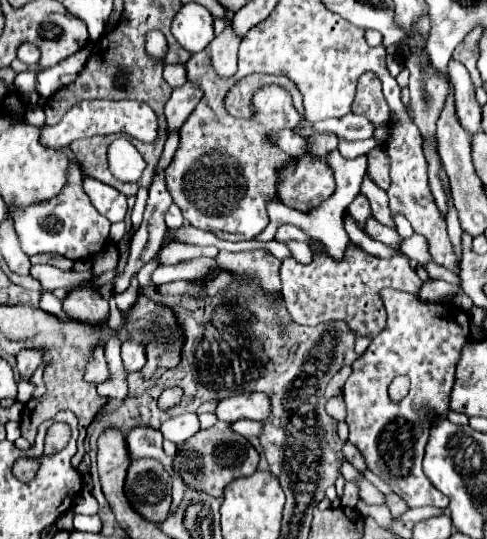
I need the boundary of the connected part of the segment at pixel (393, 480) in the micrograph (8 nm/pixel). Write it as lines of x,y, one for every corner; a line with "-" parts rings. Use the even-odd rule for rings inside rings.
382,288
380,298
384,302
384,308
388,312
388,324
386,328
372,338
368,350
354,360
352,374
344,384
342,396
346,402
346,424
350,430
348,440
362,452
366,460
366,468
372,470
378,478
382,478
392,492
396,492
410,508
418,506
436,506
446,508
448,498
436,490
430,480
422,472
422,458
424,458
424,446
428,442
428,418
426,410
438,412
442,418
448,414
448,398
454,384
454,368
462,354
462,346
468,342
468,314
460,308
456,308
452,302
422,302
414,294
402,292
402,290
390,290
-
396,376
408,376
410,378
410,392
408,396
394,404
388,398
388,386

